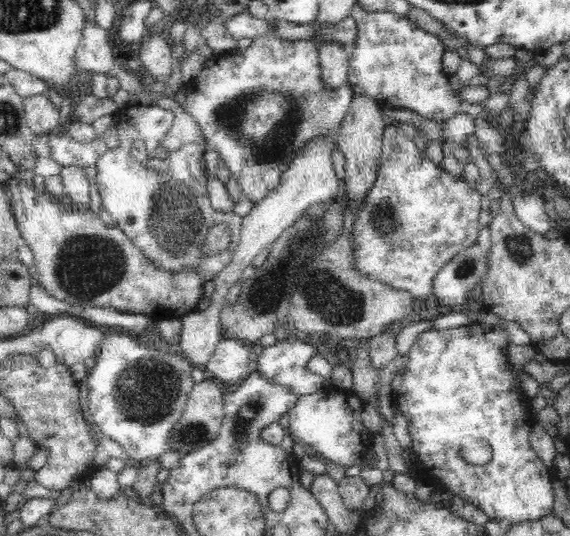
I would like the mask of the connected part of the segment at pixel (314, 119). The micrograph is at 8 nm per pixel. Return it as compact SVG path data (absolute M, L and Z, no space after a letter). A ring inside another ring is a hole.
M270 33L266 34L266 36L254 38L251 45L243 51L240 51L240 54L237 52L214 54L212 58L206 61L202 72L185 86L184 93L186 94L186 98L182 106L184 110L188 112L190 116L194 116L196 122L198 122L200 132L202 132L202 136L204 136L204 140L207 142L204 149L216 150L219 158L223 160L225 168L229 170L231 176L236 178L238 184L240 184L242 195L248 198L253 205L258 204L259 201L266 198L266 196L280 184L282 172L288 168L289 162L292 162L292 160L296 158L296 155L300 152L300 148L302 148L304 144L308 144L308 140L314 140L316 136L328 136L328 134L336 134L336 132L339 132L342 120L344 120L344 116L346 116L352 102L352 97L354 96L350 84L333 89L324 85L319 65L319 49L311 40L289 41L276 36L276 34Z

